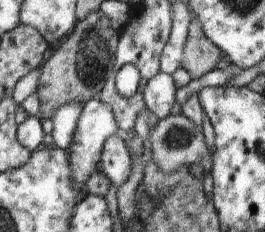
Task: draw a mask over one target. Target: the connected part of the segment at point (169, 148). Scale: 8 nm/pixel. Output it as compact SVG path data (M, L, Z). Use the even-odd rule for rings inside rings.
M182 113L179 115L170 114L166 118L160 119L152 133L150 133L149 138L153 161L164 172L174 172L182 165L190 168L192 165L200 165L203 172L210 173L212 152L208 149L208 145L206 145L202 129Z

